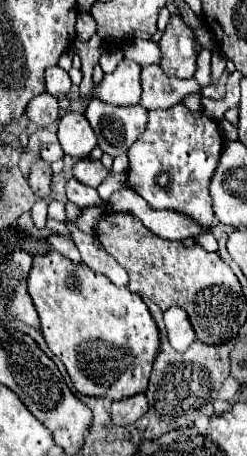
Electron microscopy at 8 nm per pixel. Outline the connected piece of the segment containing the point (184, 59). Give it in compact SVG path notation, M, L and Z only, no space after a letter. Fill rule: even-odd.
M172 16L162 40L158 42L162 50L160 68L168 76L192 78L196 72L196 38L194 32L182 22L180 16Z

